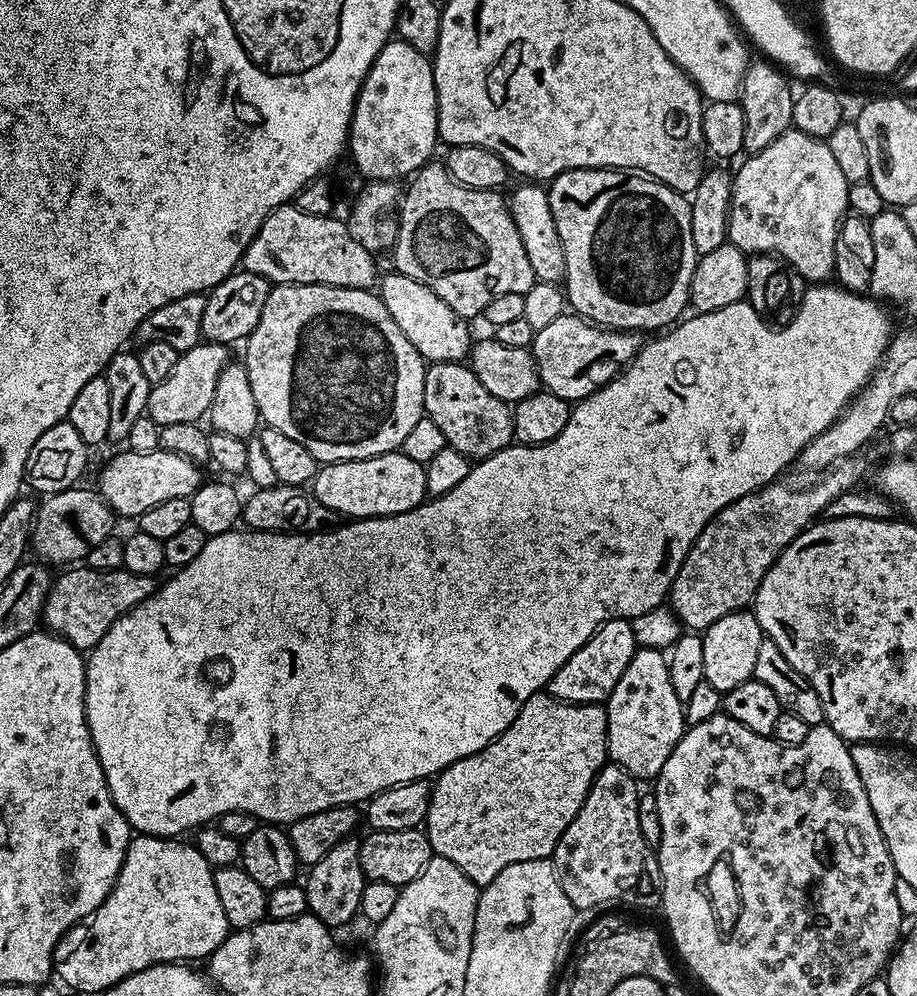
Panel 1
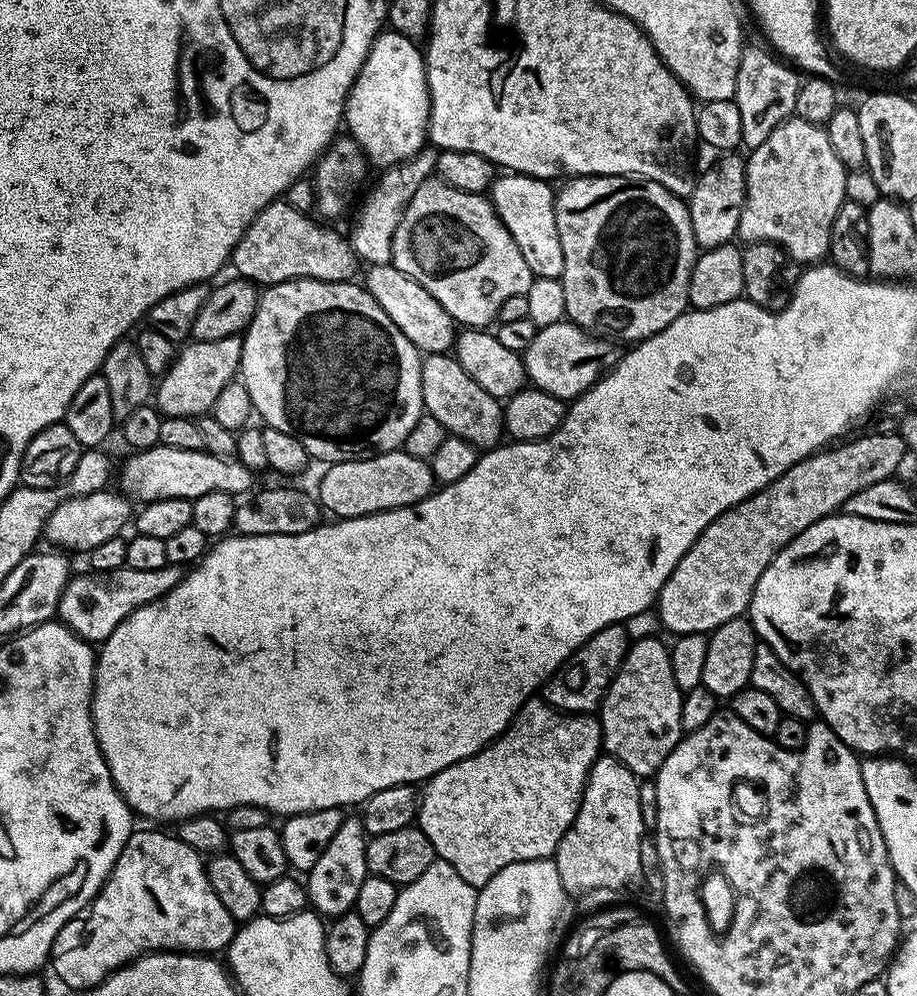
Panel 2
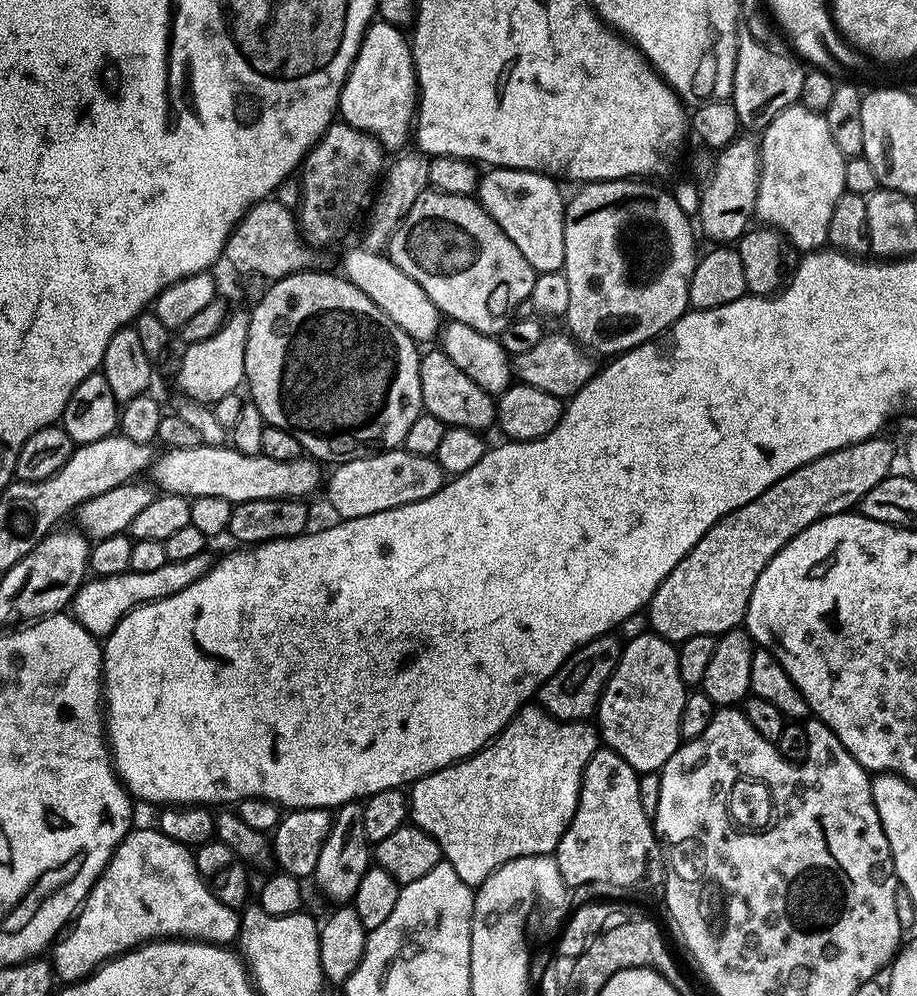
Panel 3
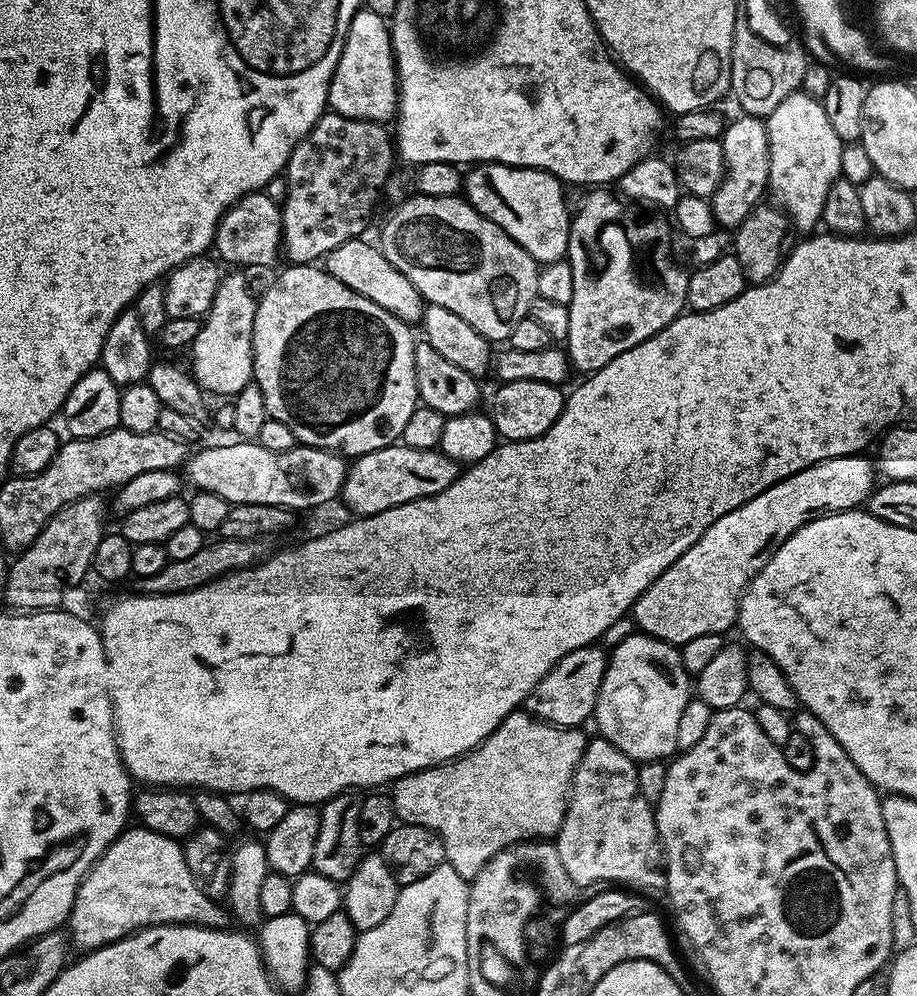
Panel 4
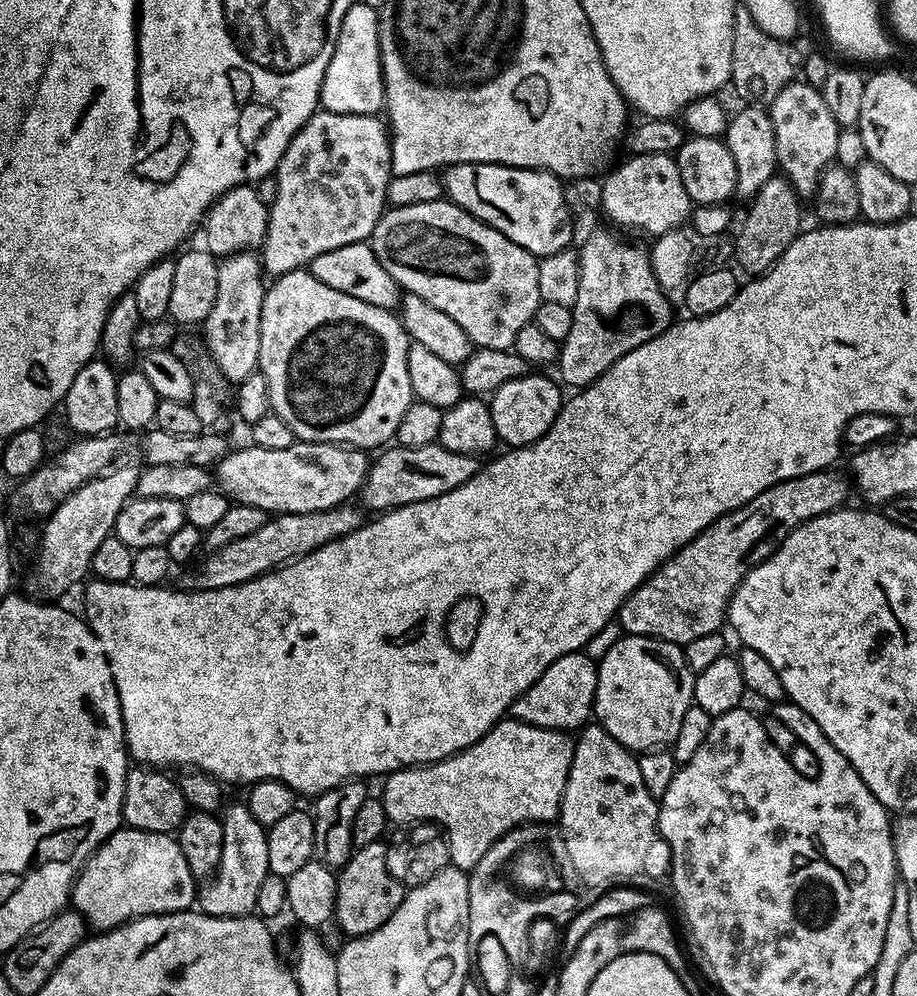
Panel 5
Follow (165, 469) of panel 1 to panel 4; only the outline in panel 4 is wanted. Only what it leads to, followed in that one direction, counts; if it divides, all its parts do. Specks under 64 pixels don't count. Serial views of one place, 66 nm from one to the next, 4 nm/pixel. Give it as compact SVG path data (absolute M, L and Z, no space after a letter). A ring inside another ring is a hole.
M239 442L240 444L224 444L221 448L204 448L201 452L193 451L190 459L187 461L186 469L188 468L188 476L186 472L186 480L193 485L193 489L209 492L210 494L218 494L222 498L226 498L226 502L229 506L233 504L265 504L266 506L282 506L283 508L290 508L293 510L299 510L299 508L316 508L319 504L328 504L332 499L341 495L344 479L348 473L348 464L345 457L334 453L327 452L324 448L310 448L307 446L297 446L286 450L285 452L275 452L274 450L266 450L261 444L255 442Z

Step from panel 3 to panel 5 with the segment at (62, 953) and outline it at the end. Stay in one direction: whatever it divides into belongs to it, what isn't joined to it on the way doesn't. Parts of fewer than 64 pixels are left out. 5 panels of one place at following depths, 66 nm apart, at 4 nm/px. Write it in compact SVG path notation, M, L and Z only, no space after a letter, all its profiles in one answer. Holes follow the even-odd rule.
M121 826L109 836L85 862L72 885L70 904L87 922L89 929L97 933L109 932L139 916L157 916L171 912L189 911L198 900L198 881L190 874L186 858L182 855L180 841L166 832L147 832L144 828Z

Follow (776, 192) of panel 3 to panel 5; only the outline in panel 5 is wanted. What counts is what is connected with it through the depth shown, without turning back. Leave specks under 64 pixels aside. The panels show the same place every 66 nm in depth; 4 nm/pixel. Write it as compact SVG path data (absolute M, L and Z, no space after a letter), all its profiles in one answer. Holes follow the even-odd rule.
M803 82L786 85L778 98L772 100L770 113L779 171L794 186L800 197L811 197L815 193L816 183L820 181L820 175L836 159L835 150L841 127L834 122L820 89Z

